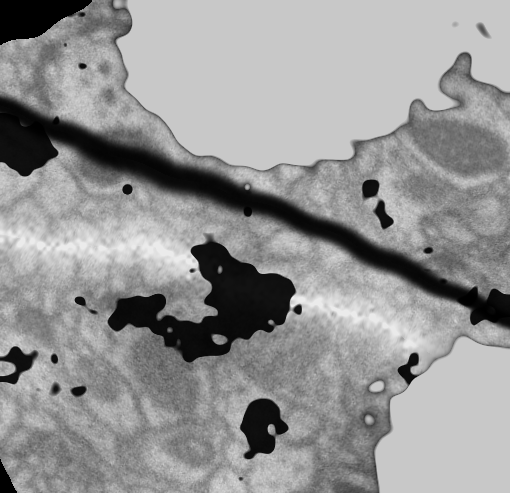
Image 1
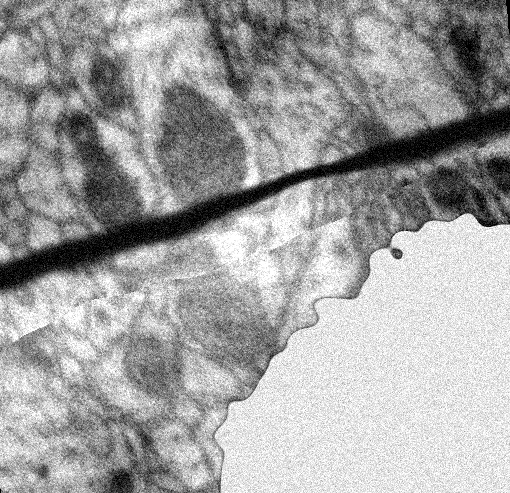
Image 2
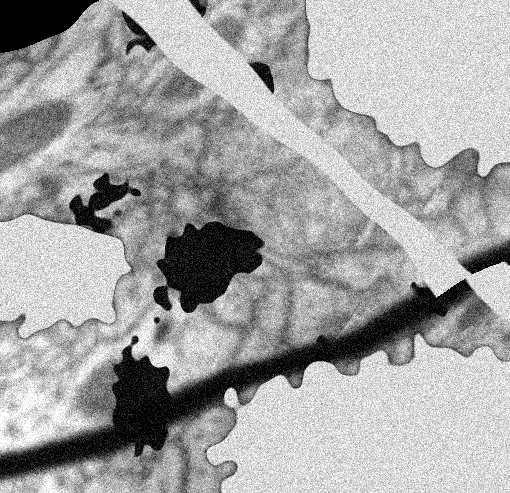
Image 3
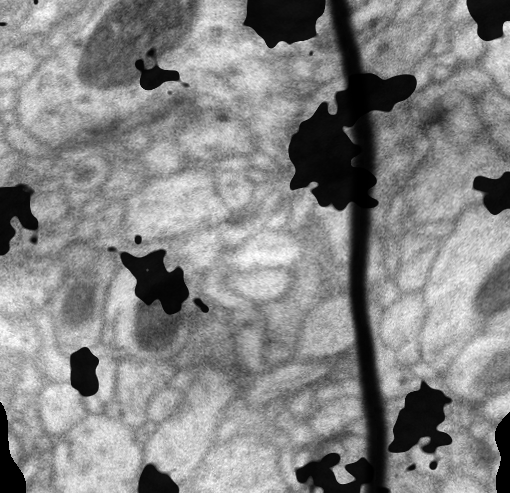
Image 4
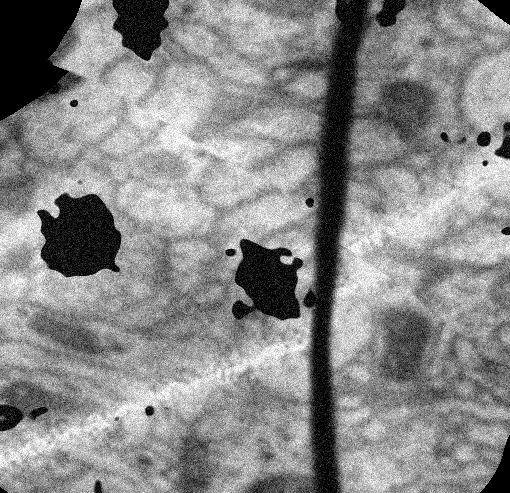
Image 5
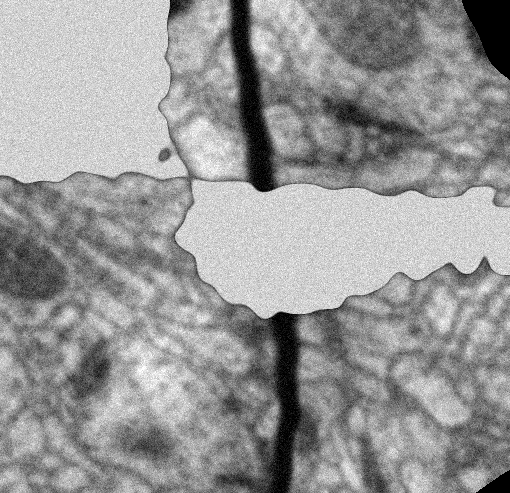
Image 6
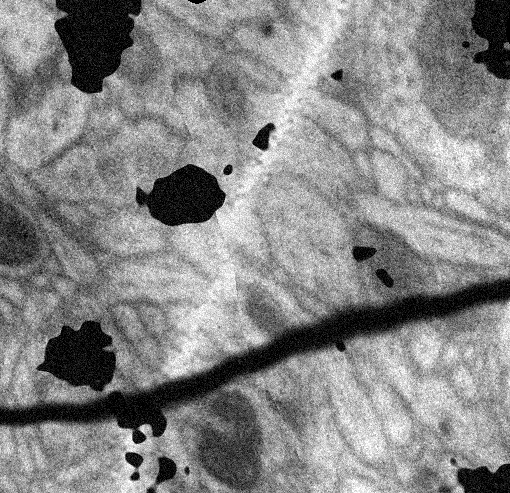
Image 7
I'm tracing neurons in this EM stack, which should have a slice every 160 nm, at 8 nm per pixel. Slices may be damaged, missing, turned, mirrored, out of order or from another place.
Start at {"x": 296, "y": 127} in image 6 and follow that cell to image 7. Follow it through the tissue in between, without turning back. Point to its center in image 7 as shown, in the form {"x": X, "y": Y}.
{"x": 346, "y": 122}

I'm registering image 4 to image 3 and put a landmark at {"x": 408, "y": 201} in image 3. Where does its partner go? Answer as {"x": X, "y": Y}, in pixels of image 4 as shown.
{"x": 408, "y": 206}

